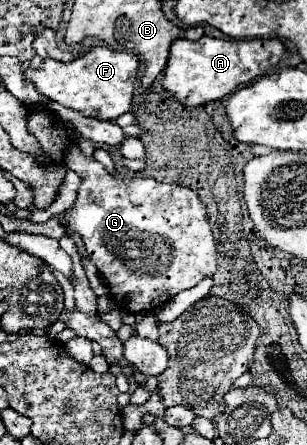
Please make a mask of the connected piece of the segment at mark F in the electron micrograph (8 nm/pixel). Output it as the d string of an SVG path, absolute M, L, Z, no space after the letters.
M95 47L93 51L69 63L47 59L43 61L39 69L29 67L25 71L25 81L33 83L33 87L49 101L61 103L63 107L79 111L85 117L95 117L99 121L111 121L131 111L137 69L139 69L139 61L133 53L113 51L107 47Z

